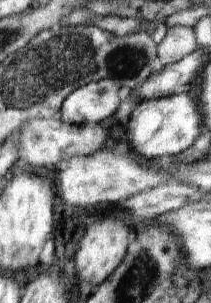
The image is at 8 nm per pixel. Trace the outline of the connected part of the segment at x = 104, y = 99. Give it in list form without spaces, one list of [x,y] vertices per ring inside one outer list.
[[[109,78],[77,88],[63,100],[60,120],[73,125],[99,124],[117,111],[118,93],[119,87]]]

